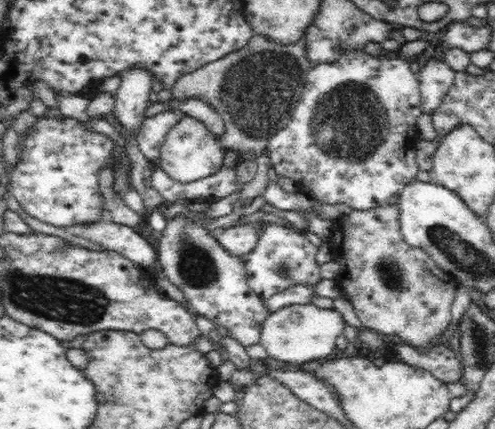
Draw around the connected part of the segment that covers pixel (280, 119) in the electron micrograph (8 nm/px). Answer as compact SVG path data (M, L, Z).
M253 35L242 50L221 60L183 75L170 89L171 97L150 104L146 116L169 111L177 103L190 98L201 99L221 115L225 130L218 134L225 150L251 150L256 155L267 146L269 139L291 119L292 109L299 102L300 92L307 84L307 72L313 67L306 58L306 38L292 45L279 45L261 35Z

